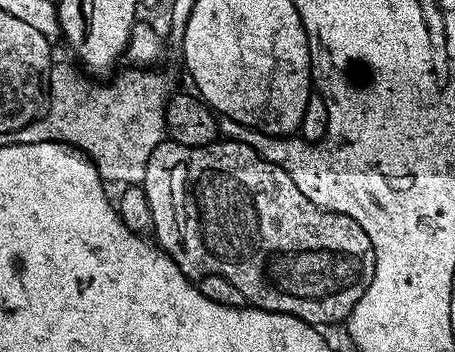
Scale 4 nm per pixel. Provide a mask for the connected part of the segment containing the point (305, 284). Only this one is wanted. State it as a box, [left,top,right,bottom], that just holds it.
[142,138,376,326]

